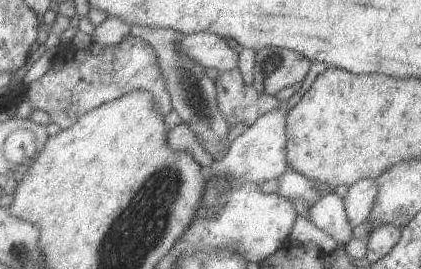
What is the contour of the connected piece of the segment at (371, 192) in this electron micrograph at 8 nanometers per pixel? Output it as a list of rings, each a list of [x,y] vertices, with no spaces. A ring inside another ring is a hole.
[[[362,179],[348,186],[348,193],[343,197],[347,221],[353,229],[369,217],[371,207],[377,197],[377,183],[374,179]]]

